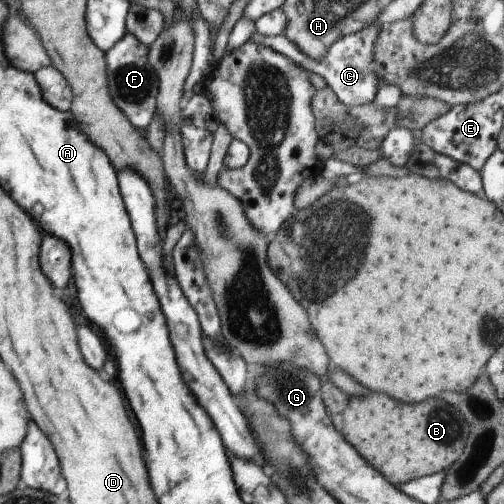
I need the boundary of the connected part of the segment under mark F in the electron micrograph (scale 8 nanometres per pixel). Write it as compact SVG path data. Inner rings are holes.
M126 33L109 51L106 56L106 70L108 74L108 92L112 102L127 116L128 122L135 128L149 125L156 112L156 97L159 90L159 78L156 70L148 62L148 48L135 36Z

